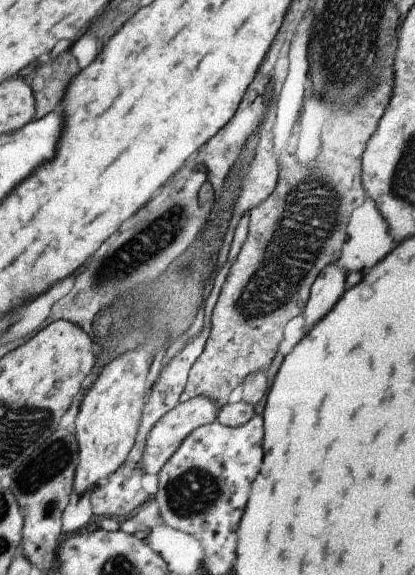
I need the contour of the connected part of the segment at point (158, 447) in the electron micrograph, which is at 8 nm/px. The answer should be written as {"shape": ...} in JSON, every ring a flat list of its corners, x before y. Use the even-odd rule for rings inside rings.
{"shape":[[196,397,188,399,186,402,178,403,170,412,167,412,147,434,141,458,143,474,158,474,166,461,176,452,185,436,188,436,192,429,210,424,216,420,218,410,217,406,209,398]]}

